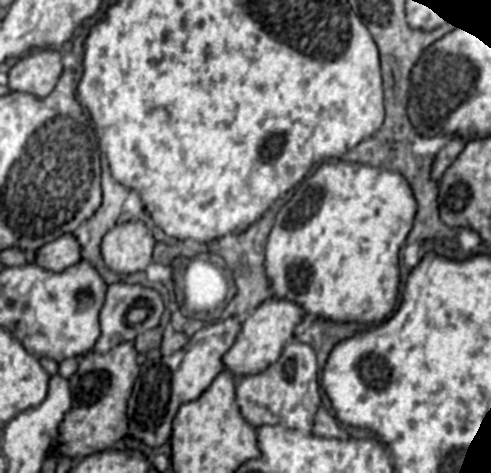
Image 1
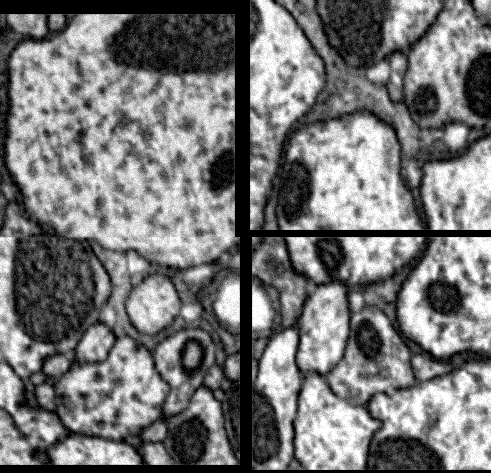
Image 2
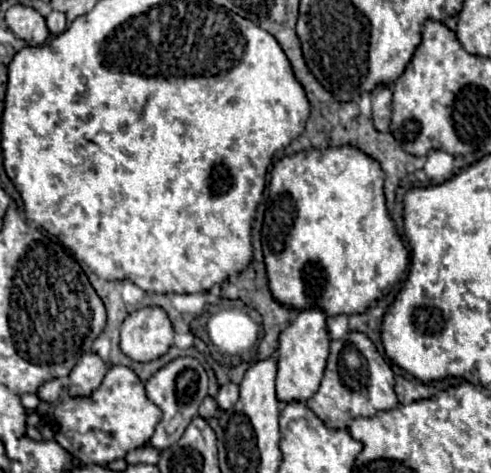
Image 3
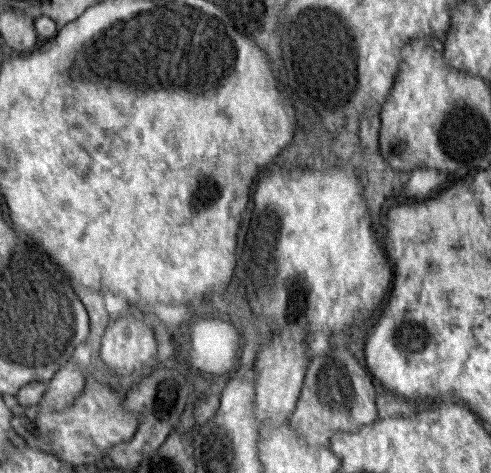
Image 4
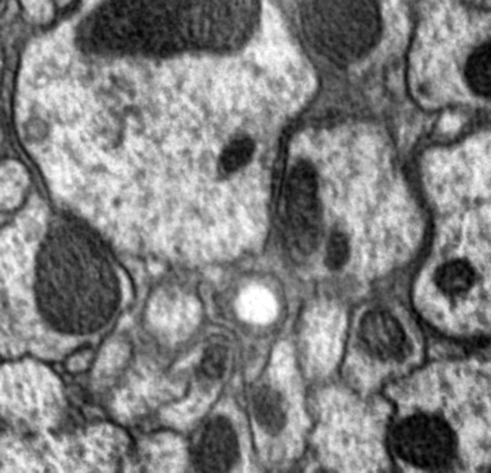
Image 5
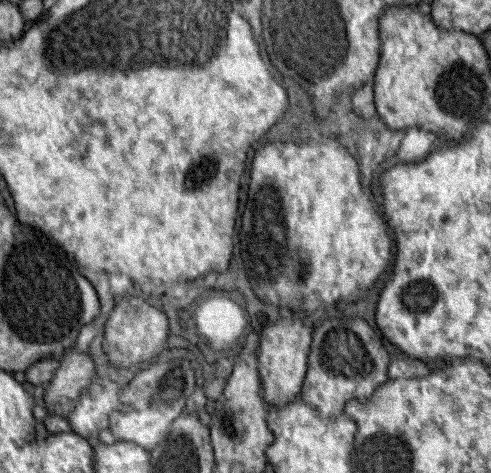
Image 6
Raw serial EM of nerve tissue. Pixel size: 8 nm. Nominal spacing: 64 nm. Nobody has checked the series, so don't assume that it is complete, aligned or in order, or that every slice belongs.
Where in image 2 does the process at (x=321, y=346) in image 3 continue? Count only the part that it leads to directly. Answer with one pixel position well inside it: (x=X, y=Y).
(x=324, y=330)

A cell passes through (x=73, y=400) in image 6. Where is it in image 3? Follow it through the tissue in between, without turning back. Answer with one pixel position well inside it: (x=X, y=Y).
(x=88, y=374)

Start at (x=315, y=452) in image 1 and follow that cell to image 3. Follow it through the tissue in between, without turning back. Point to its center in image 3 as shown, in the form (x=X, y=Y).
(x=425, y=467)

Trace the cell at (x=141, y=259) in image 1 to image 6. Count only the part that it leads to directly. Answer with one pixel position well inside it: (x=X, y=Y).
(x=136, y=332)

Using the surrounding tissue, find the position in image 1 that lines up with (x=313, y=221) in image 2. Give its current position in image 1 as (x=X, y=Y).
(x=297, y=250)

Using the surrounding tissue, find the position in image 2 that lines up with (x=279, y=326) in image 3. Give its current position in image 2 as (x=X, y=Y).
(x=296, y=307)

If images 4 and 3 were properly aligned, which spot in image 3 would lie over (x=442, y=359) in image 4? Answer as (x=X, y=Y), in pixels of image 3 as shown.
(x=460, y=345)

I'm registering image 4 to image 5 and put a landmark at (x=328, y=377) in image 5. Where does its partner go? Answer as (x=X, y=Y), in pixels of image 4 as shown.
(x=277, y=430)

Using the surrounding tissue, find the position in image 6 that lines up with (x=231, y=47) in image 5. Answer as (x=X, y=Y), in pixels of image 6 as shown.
(x=199, y=60)

